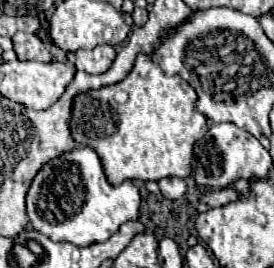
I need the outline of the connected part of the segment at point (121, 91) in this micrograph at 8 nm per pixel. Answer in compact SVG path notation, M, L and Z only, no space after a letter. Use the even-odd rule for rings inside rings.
M139 54L125 80L93 92L75 96L71 132L81 146L93 148L105 164L105 176L111 184L121 180L159 180L165 176L191 176L193 146L209 130L209 120L197 110L197 94L181 76L167 76L145 54Z

